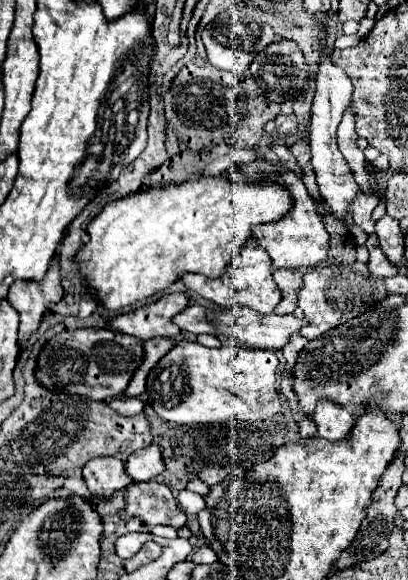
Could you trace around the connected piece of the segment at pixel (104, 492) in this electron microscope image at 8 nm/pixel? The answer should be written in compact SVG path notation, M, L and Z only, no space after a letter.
M111 457L111 459L93 459L83 467L83 479L89 487L89 493L93 497L111 499L117 491L127 489L133 479L125 473L123 461Z

